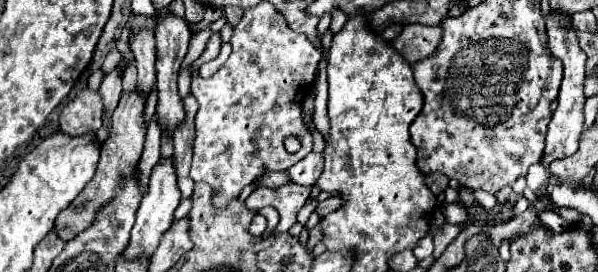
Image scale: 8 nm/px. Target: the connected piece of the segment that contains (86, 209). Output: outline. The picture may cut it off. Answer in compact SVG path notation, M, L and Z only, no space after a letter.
M132 90L130 94L122 94L120 104L118 104L118 108L114 110L114 116L112 116L112 134L102 144L100 162L98 162L94 178L84 186L84 190L76 196L76 200L64 212L60 212L60 216L56 218L54 232L60 234L62 240L72 240L84 228L88 228L96 220L96 212L100 212L100 208L104 208L104 204L114 200L122 180L134 174L136 164L138 164L138 160L142 156L144 134L146 134L146 128L144 128L144 122L142 122L144 104L146 104L146 100L136 90Z

